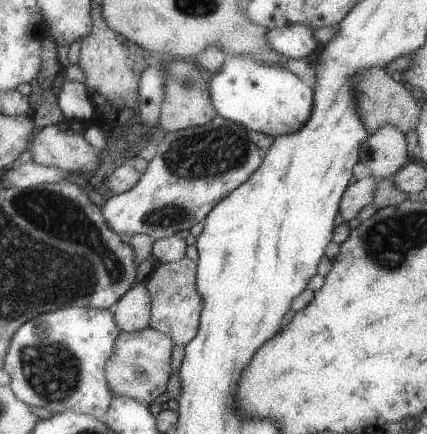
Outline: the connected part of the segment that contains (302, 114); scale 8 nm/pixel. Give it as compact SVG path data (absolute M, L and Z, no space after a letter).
M227 55L223 65L213 73L208 83L208 94L212 108L221 119L239 124L249 135L260 133L275 137L296 132L308 119L312 111L312 90L291 72L283 70L283 65L263 63L249 55Z

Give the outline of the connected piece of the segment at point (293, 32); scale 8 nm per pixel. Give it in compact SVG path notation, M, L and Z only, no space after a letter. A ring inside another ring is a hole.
M303 24L286 25L282 28L273 28L267 30L264 38L268 48L283 59L299 59L310 55L318 46L317 42L312 38L312 30Z

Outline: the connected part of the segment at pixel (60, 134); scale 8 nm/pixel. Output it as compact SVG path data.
M62 120L55 125L50 125L39 130L31 144L31 159L39 165L49 167L55 165L67 172L94 171L101 162L103 153L92 148L83 139L83 124L75 120Z

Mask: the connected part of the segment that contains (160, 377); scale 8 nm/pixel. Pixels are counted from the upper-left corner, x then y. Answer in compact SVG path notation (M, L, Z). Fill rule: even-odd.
M150 327L133 333L121 331L115 341L111 358L106 364L106 378L112 396L125 395L148 406L155 398L165 393L172 374L171 354L174 346L168 335Z

